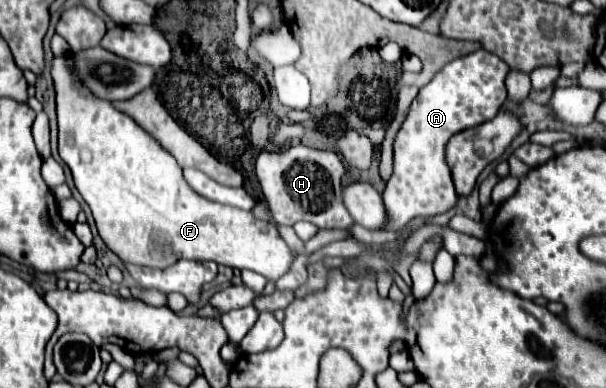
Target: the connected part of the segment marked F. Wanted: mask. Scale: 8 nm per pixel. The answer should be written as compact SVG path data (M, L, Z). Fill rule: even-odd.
M55 58L53 60L53 68L51 68L51 74L53 74L53 82L55 82L55 92L57 92L57 118L59 118L59 156L63 158L63 162L69 166L71 174L73 174L73 182L75 182L75 188L79 190L79 194L83 196L83 200L89 204L91 212L93 212L93 218L95 218L95 226L97 226L97 232L99 236L103 238L105 246L117 254L123 262L127 264L139 264L139 266L149 266L149 268L167 268L171 264L175 264L177 260L181 258L187 258L187 260L213 260L217 264L223 264L223 266L231 266L231 268L249 268L253 272L259 272L263 274L265 278L271 278L271 280L279 280L283 274L289 272L289 266L291 266L291 252L289 252L289 246L285 244L285 240L279 236L275 224L267 224L267 222L261 222L261 220L255 220L251 212L245 212L245 210L239 210L239 208L233 208L233 206L223 206L219 202L211 202L207 198L203 198L201 194L195 194L195 190L191 190L191 186L187 186L183 174L181 174L181 168L179 164L175 162L175 158L153 138L149 136L143 128L139 128L135 124L133 118L129 118L127 114L121 114L119 110L115 110L111 106L111 102L107 100L99 100L95 96L91 96L91 92L79 84L79 78L75 74L71 74L69 70L69 64L71 60L69 58Z

